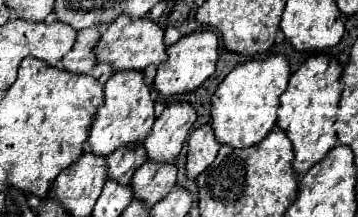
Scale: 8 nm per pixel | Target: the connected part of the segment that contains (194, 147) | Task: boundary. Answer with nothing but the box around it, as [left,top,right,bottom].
[186,124,220,180]

